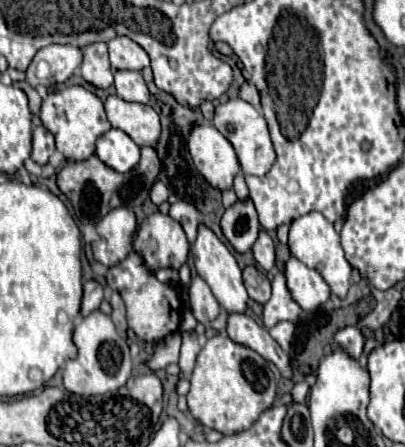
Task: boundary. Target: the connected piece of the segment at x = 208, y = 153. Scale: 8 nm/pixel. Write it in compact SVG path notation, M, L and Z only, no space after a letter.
M195 126L189 136L189 152L191 152L195 168L205 176L205 180L211 186L215 186L221 192L229 190L233 186L233 178L241 172L241 166L231 142L215 126Z

